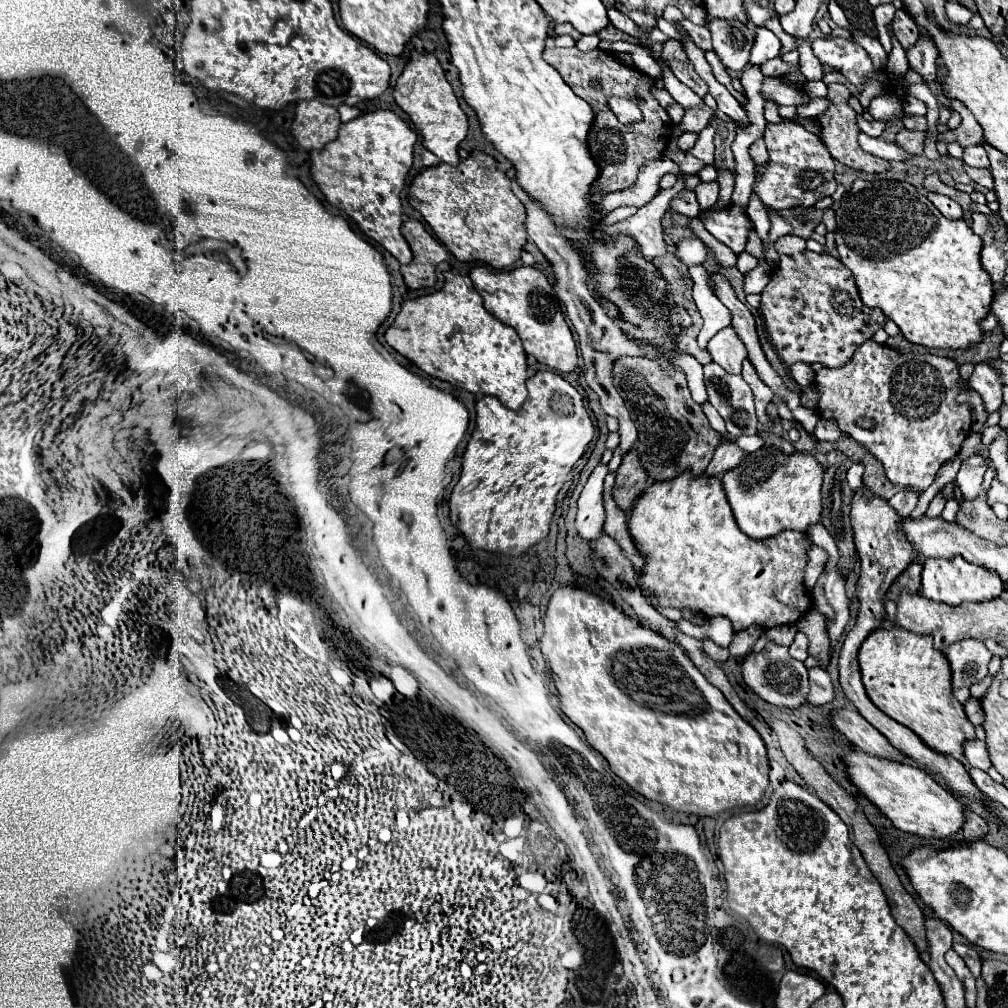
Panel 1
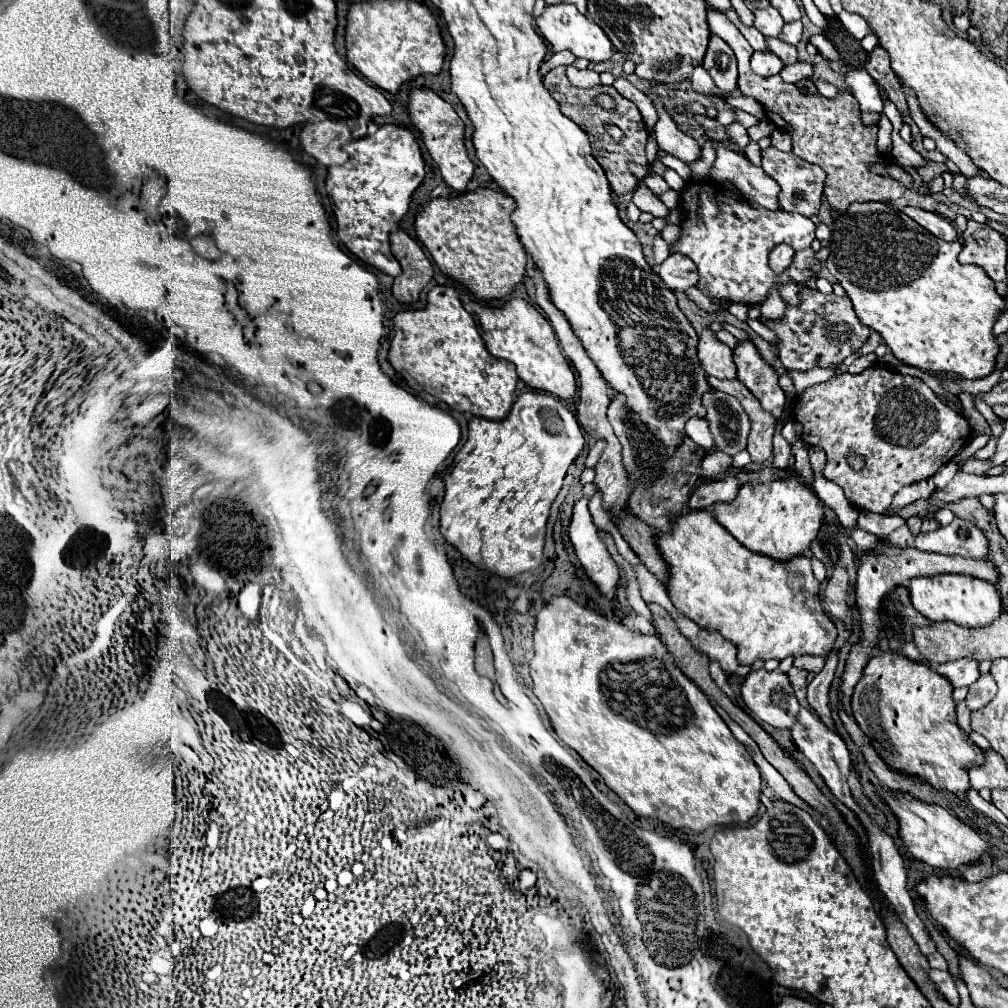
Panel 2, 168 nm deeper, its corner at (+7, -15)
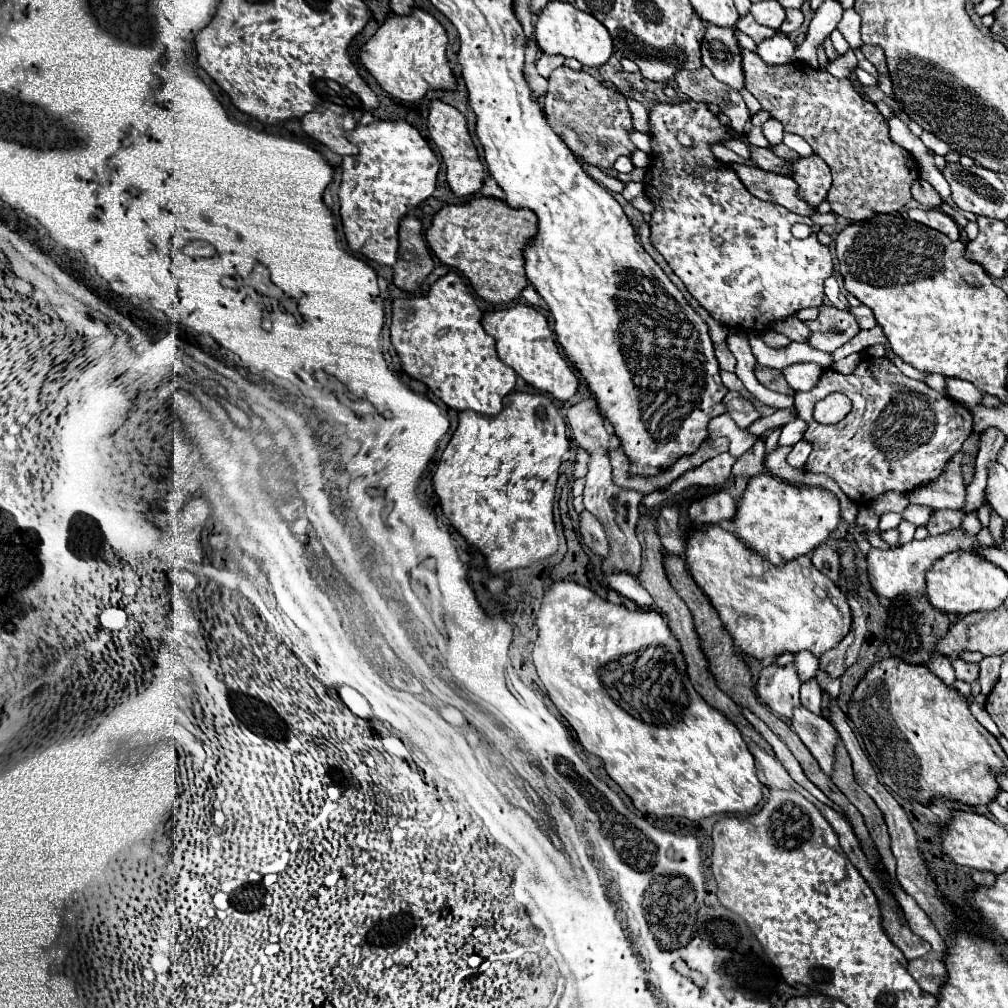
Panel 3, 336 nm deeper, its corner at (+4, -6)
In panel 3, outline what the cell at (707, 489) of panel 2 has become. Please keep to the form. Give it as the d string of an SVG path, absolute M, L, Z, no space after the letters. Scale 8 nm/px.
M721 490L717 494L711 494L703 500L697 500L689 506L689 516L691 520L699 524L721 524L729 522L735 516L735 500L731 498L729 492Z

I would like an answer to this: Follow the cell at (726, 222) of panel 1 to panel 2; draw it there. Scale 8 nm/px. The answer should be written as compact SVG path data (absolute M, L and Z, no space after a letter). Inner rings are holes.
M710 179L704 181L692 181L684 191L682 191L682 207L684 207L684 221L682 221L682 237L680 241L674 245L672 253L682 253L688 255L700 273L700 281L698 281L698 289L702 289L702 293L710 295L710 297L720 297L726 301L742 301L746 305L754 305L754 303L762 303L768 295L768 289L776 283L780 283L780 295L786 303L796 305L798 299L798 285L804 285L808 277L816 277L820 267L816 263L814 251L810 249L810 243L814 241L814 223L800 215L800 213L786 213L786 211L766 211L760 207L754 207L750 201L746 199L734 199L726 193L726 189L718 183L710 183ZM776 243L788 243L796 255L792 265L780 275L776 277L770 267L768 267L768 253Z

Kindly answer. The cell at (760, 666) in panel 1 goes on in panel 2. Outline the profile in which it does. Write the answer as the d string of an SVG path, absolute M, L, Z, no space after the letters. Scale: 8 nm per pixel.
M780 669L752 671L744 679L740 693L756 719L776 729L790 729L794 725L800 703L794 695L788 675Z

